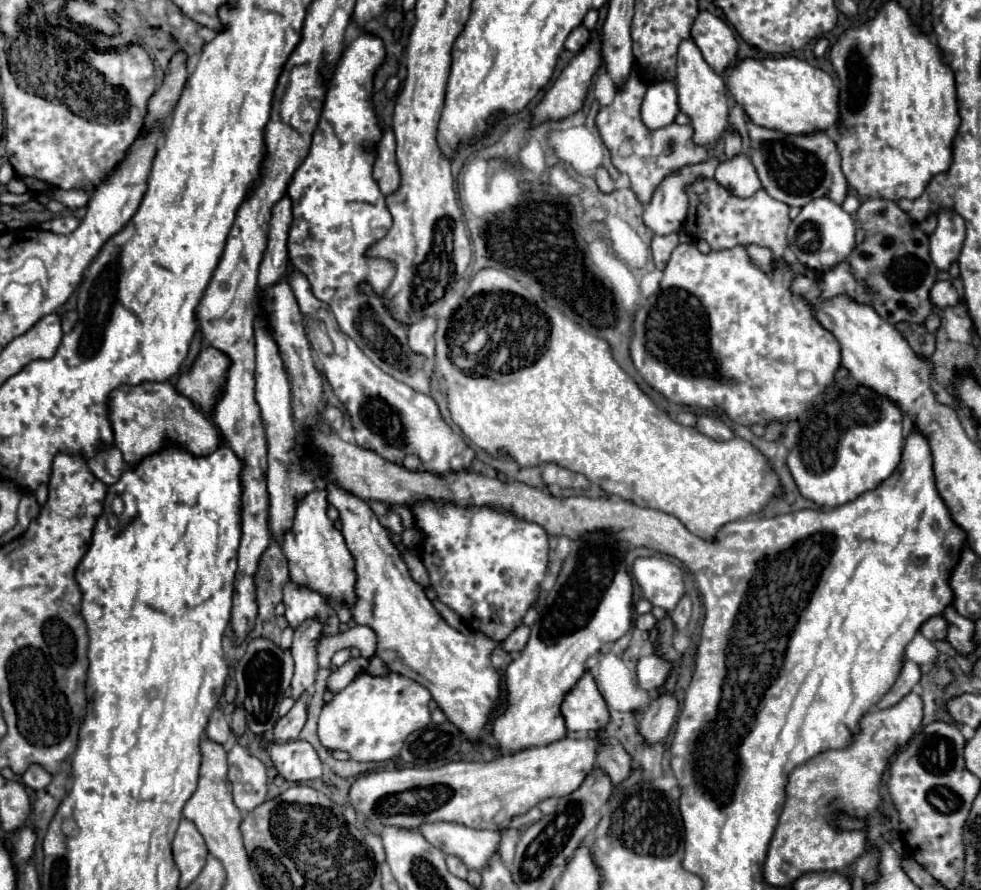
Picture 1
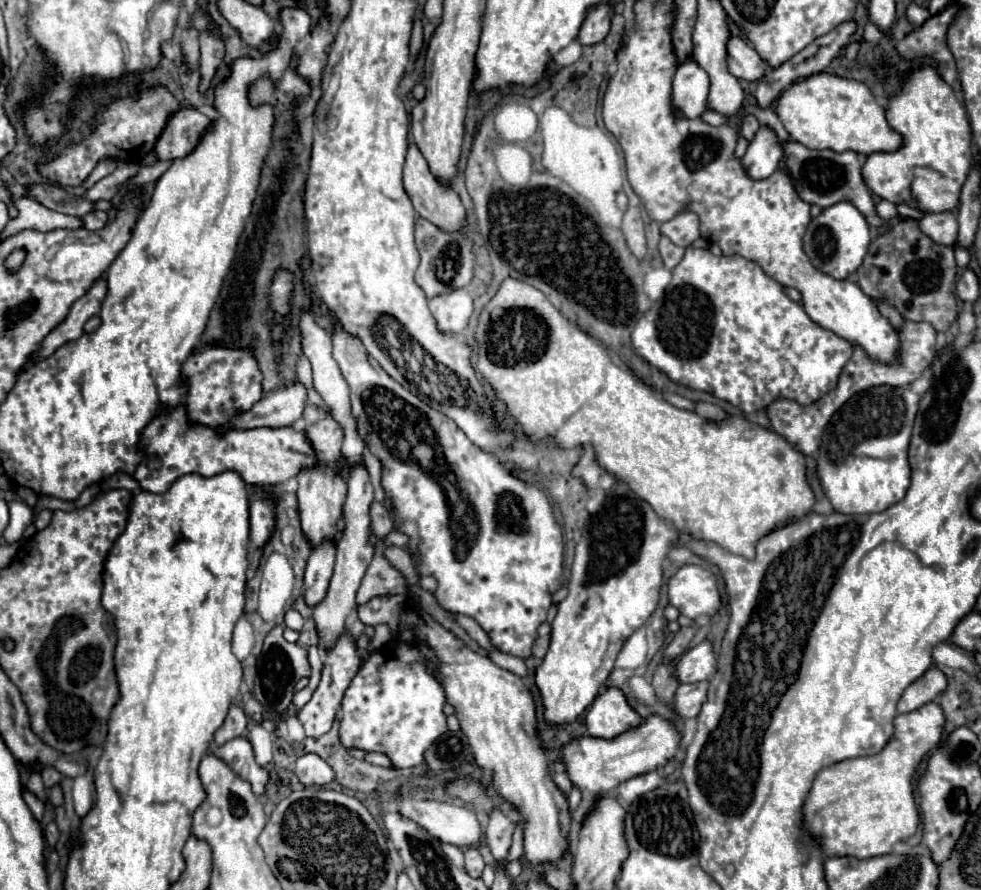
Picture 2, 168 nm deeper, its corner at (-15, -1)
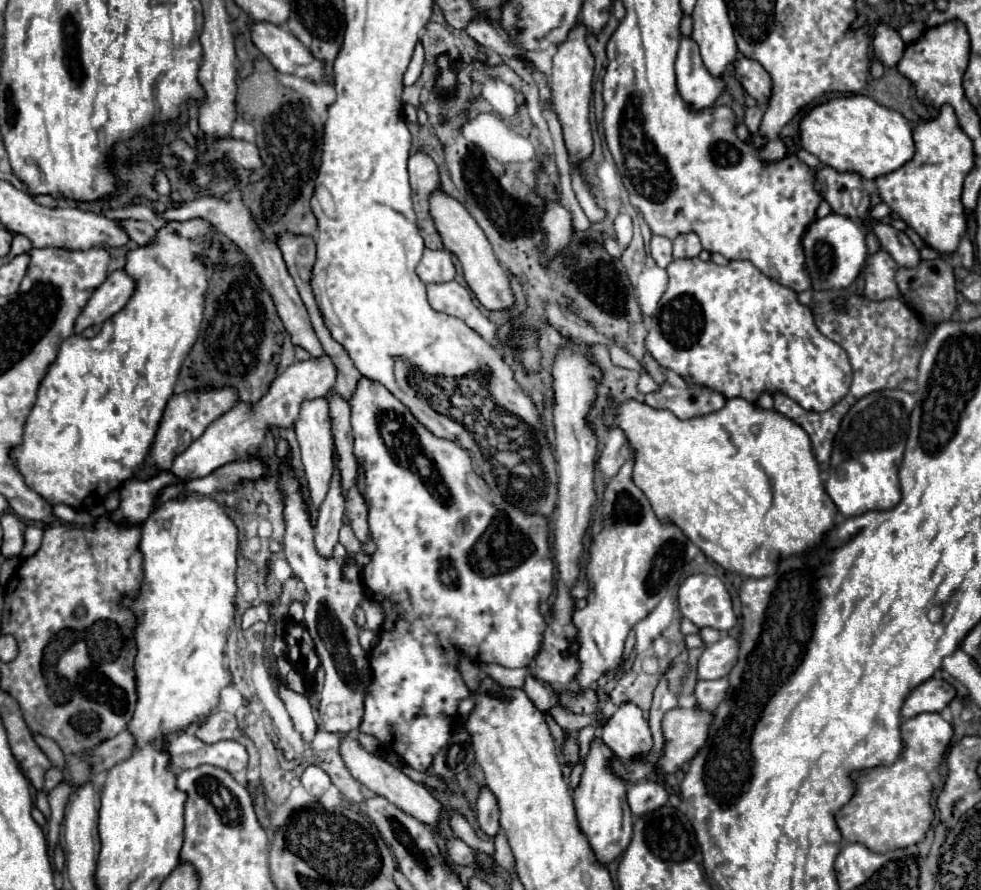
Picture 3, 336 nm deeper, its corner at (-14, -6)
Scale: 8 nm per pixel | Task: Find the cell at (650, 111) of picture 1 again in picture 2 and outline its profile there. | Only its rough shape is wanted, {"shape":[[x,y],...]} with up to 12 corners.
{"shape":[[687,58],[673,78],[673,104],[685,118],[707,108],[709,76]]}

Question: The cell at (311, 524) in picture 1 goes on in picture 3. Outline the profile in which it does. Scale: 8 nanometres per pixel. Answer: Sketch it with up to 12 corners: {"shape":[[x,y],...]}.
{"shape":[[324,397],[304,401],[296,437],[312,505],[334,475],[334,441]]}

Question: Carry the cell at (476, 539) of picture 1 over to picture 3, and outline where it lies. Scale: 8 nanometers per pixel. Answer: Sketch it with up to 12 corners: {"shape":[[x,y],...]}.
{"shape":[[350,397],[384,609],[360,733],[426,771],[458,653],[530,667],[550,521]]}

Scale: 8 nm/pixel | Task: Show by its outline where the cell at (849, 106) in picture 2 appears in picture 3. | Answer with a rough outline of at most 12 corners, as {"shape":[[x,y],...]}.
{"shape":[[866,95],[800,121],[800,147],[876,179],[914,155],[910,123]]}

